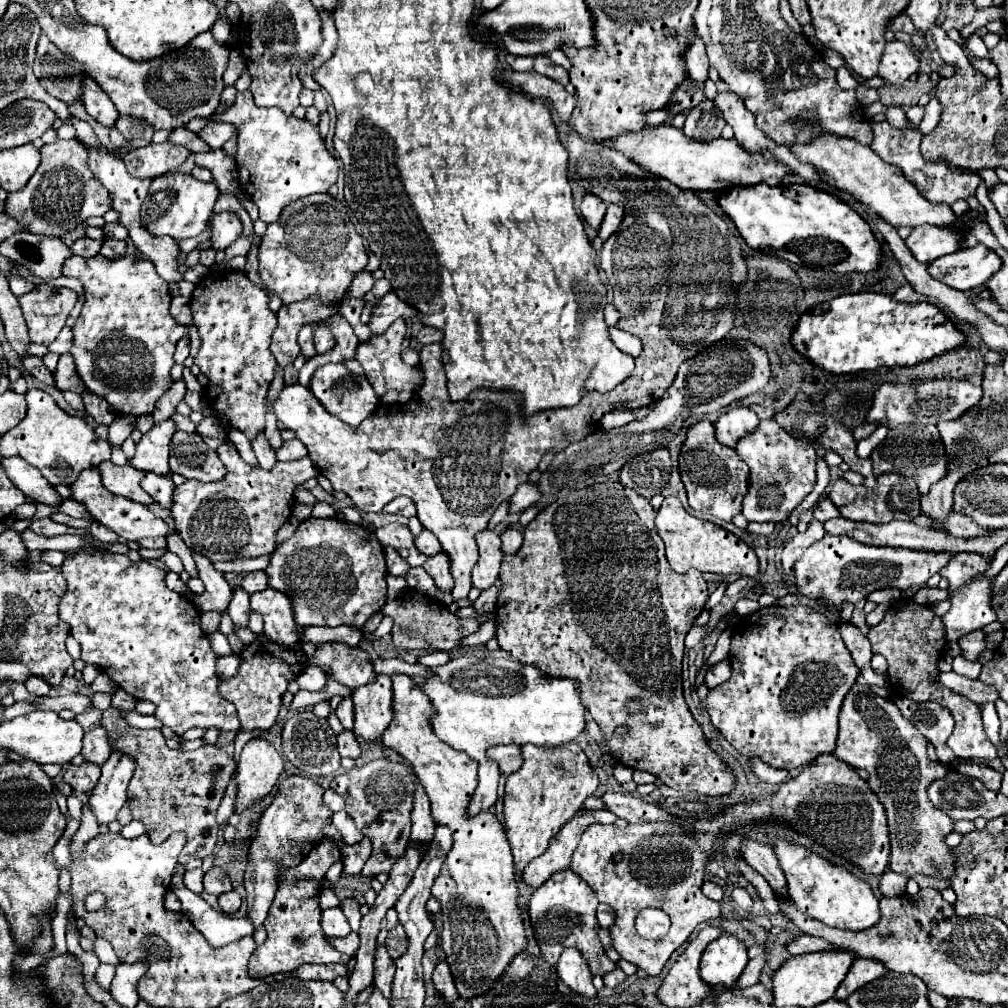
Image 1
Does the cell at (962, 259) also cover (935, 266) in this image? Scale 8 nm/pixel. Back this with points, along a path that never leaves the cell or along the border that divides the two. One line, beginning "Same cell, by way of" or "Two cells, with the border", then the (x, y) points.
Same cell, by way of (948, 263)

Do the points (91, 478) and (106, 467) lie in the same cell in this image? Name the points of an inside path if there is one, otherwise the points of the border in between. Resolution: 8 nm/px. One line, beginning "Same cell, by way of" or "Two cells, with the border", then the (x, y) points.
Two cells, with the border (99, 467), (103, 486), (109, 492), (112, 492), (114, 495), (126, 496), (135, 502), (149, 506)

